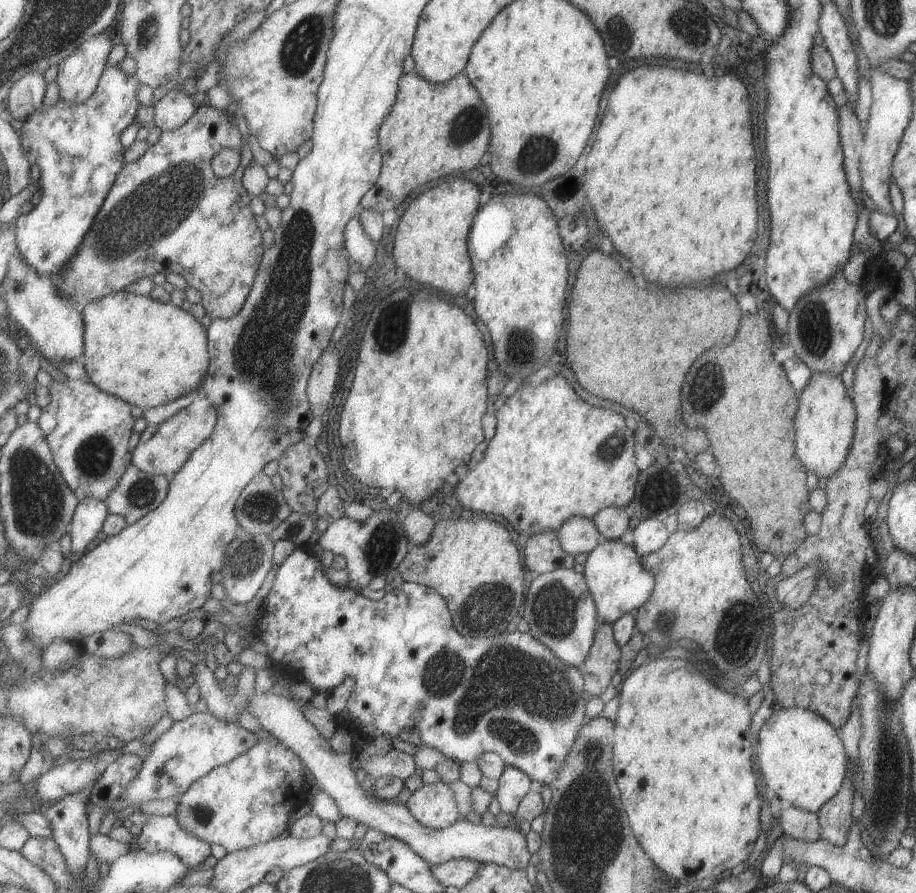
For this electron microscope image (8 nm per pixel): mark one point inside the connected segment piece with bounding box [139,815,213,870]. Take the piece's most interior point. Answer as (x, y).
(162, 833)

